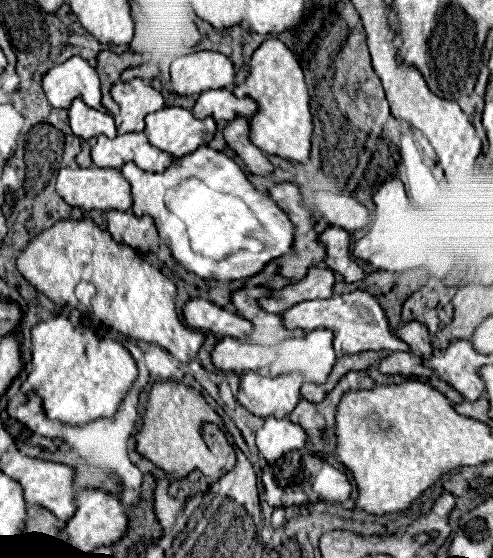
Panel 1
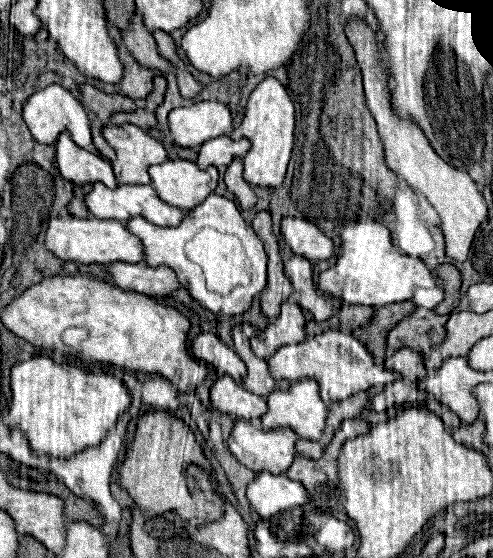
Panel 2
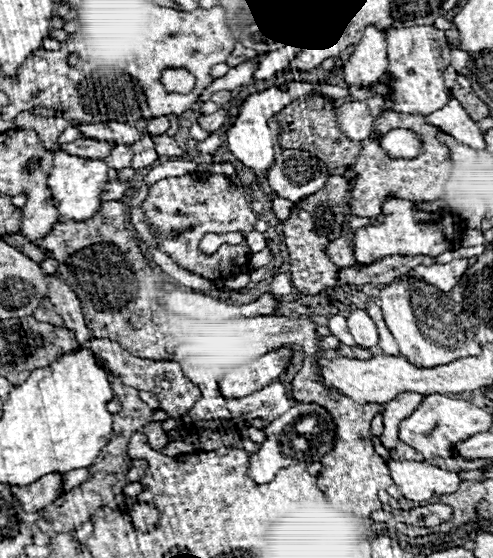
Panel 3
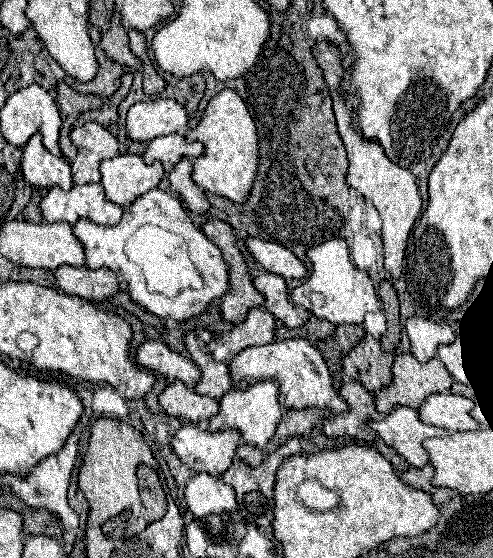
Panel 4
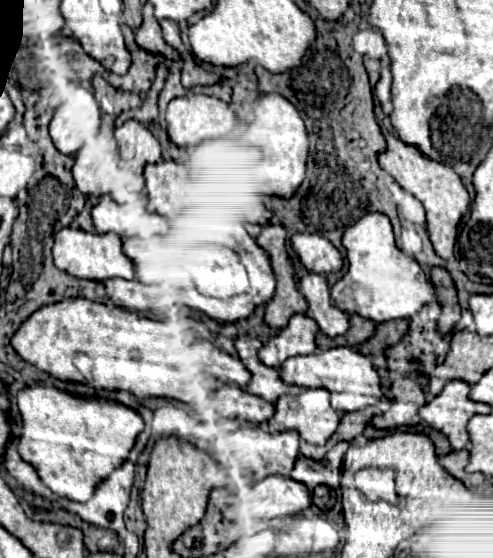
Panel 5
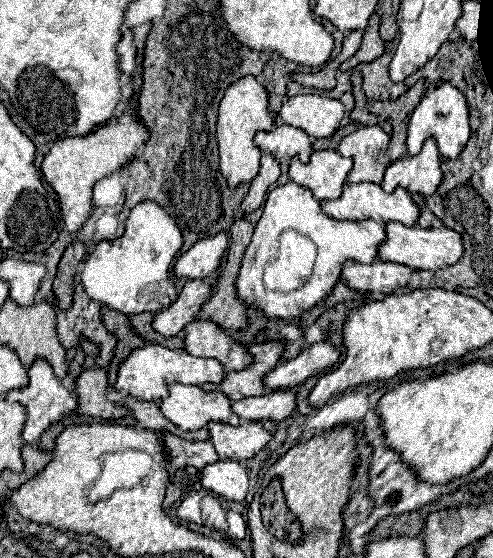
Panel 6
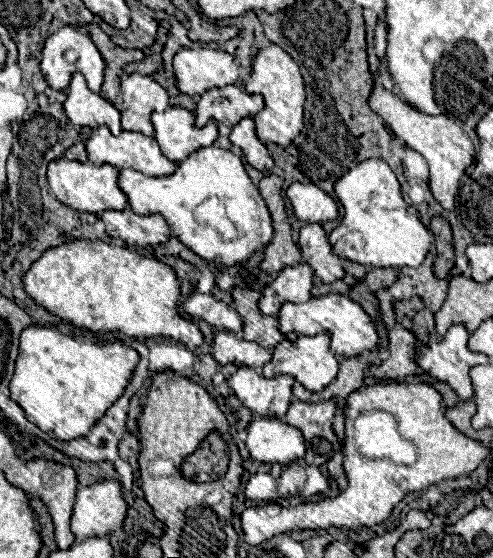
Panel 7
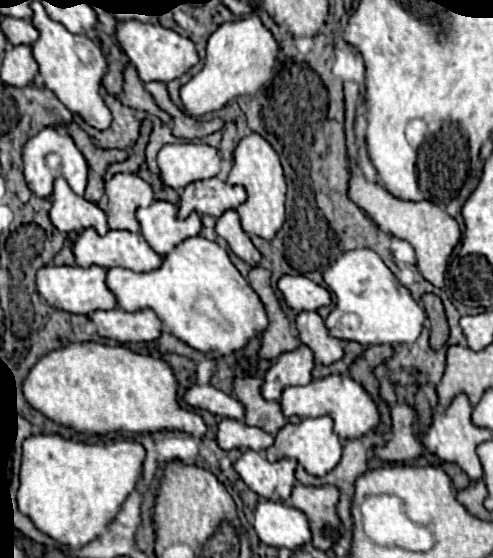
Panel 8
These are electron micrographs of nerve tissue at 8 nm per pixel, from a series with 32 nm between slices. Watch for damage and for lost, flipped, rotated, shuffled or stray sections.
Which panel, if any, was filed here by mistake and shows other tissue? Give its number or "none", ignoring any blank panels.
3

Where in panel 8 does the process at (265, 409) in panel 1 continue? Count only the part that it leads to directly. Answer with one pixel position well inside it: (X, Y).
(274, 481)

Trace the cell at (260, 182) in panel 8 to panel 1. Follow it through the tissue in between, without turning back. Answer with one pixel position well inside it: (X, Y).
(278, 82)

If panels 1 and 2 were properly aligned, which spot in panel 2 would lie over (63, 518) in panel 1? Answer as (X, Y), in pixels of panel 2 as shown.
(52, 549)

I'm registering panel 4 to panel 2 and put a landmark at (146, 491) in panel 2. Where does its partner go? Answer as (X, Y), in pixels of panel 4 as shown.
(101, 494)

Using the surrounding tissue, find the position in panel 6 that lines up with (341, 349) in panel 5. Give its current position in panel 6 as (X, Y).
(155, 346)

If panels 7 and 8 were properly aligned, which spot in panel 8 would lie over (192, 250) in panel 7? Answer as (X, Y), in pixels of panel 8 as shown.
(186, 344)

